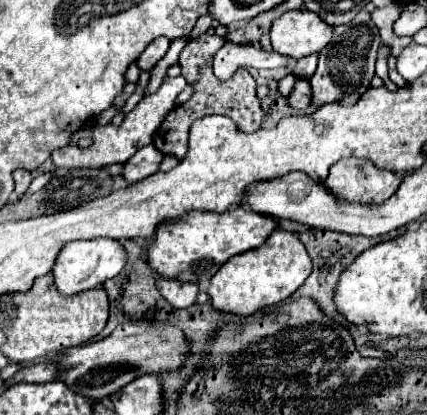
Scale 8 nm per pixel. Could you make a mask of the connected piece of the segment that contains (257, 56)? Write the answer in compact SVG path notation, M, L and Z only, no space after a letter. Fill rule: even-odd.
M225 43L213 59L213 71L216 77L225 81L234 75L238 67L258 67L258 69L276 69L290 63L288 55L276 51L262 51L254 45Z

